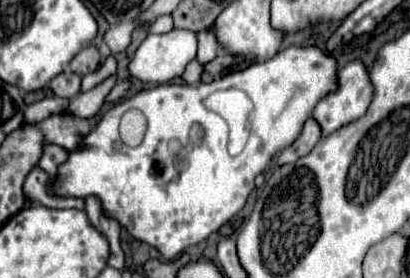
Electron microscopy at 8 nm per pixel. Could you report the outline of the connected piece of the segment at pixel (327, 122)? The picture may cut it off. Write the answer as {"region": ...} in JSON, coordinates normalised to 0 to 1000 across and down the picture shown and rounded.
{"region":[[[861,216],[837,237],[827,252],[827,324],[788,353],[763,396],[763,424],[778,439],[783,482],[802,489],[822,475],[822,460],[876,432],[895,403],[905,345],[910,309],[890,230],[880,216]]]}

